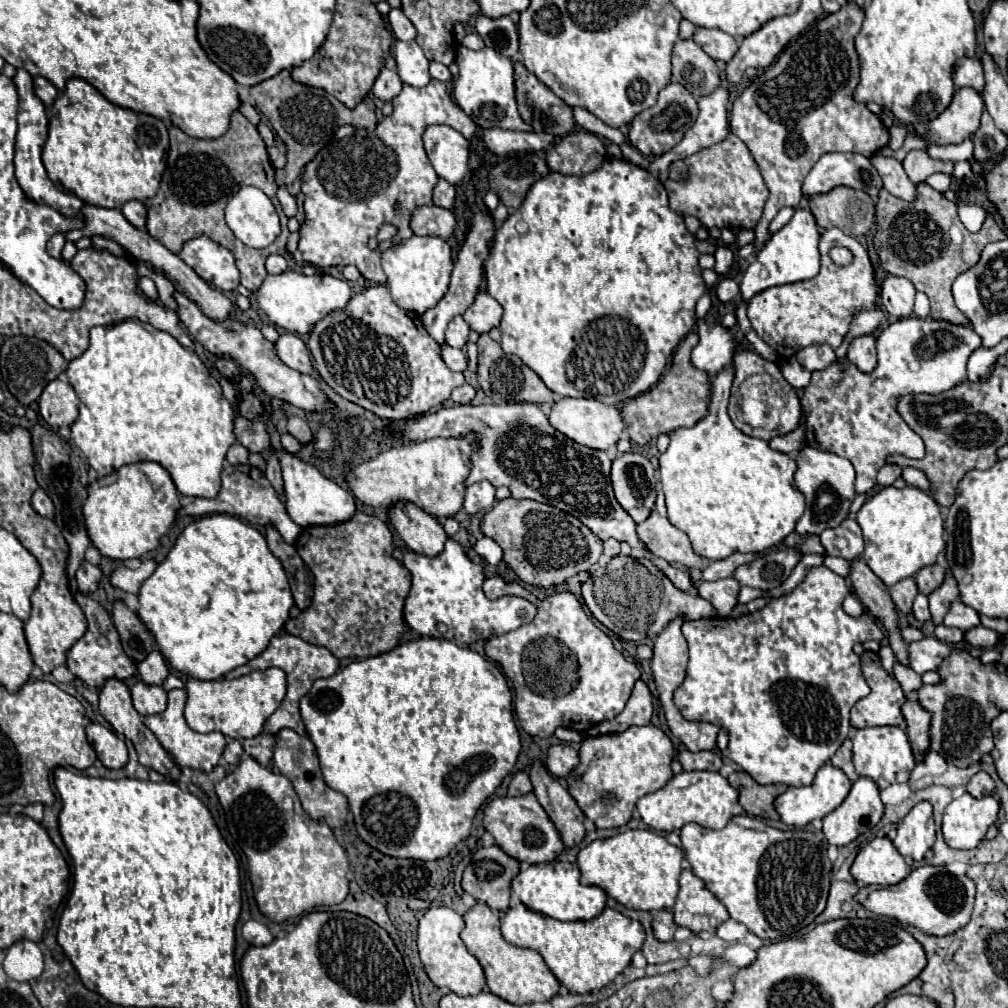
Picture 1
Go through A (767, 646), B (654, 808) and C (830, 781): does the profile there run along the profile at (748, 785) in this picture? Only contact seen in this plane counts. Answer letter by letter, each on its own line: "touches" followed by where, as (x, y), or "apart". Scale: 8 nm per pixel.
A: touches (762, 783)
B: touches (732, 786)
C: touches (774, 801)

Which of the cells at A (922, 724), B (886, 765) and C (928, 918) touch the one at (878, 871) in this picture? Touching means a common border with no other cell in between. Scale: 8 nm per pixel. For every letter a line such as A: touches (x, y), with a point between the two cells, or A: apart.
A: apart
B: apart
C: touches (898, 881)

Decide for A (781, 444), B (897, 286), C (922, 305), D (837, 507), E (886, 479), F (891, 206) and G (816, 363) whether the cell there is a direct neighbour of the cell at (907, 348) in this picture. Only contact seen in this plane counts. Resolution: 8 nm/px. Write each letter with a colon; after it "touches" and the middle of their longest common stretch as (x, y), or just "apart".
A: touches (804, 432)
B: touches (902, 317)
C: touches (920, 317)
D: touches (840, 456)
E: touches (876, 474)
F: touches (948, 321)
G: touches (824, 367)

